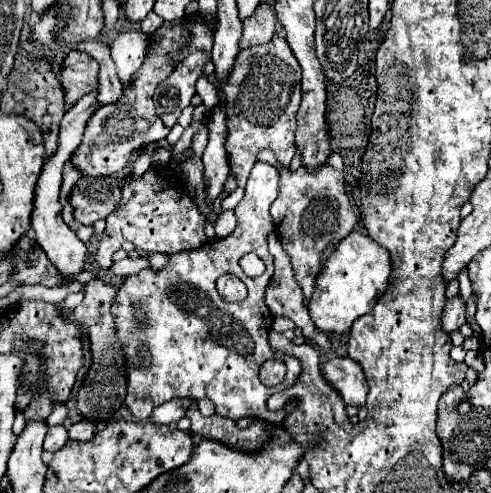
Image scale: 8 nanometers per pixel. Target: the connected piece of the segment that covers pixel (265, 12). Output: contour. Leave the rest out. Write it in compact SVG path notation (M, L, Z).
M259 4L253 16L245 20L243 36L239 40L239 50L267 44L275 36L275 24L277 24L277 18L273 8L269 4Z

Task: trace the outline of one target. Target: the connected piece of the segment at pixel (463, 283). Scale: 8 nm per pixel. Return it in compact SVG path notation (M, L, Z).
M467 268L461 271L458 280L459 280L458 294L463 298L464 302L466 303L470 296L472 295L471 281L469 280Z

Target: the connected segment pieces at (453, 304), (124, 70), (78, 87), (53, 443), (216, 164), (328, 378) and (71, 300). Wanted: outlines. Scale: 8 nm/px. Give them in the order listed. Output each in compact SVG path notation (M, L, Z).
M453 296L451 300L447 300L447 304L443 308L441 324L443 324L445 332L453 332L465 324L465 304L459 296Z
M123 32L111 44L111 58L117 66L117 76L123 88L133 86L133 76L141 68L147 52L147 36L143 32Z
M71 52L65 58L61 78L67 106L75 104L79 98L97 88L97 72L99 64L85 52Z
M53 426L53 428L47 428L47 436L45 436L43 448L49 450L49 452L57 452L67 444L67 440L69 440L67 430L63 426Z
M215 106L211 112L211 120L207 124L209 128L209 144L203 152L203 164L205 164L205 190L209 202L219 198L223 184L229 176L229 160L225 152L225 112L223 106Z
M333 358L321 366L325 382L343 398L349 406L365 406L367 398L367 380L363 370L351 358Z
M83 292L71 293L64 301L58 304L59 310L61 310L62 313L72 310L77 307L83 301L83 299Z

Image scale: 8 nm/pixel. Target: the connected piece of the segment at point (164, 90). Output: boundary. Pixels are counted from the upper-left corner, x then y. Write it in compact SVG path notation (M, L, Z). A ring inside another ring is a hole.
M195 52L187 56L169 78L165 78L159 88L155 88L155 108L159 118L169 128L177 122L181 110L189 106L191 98L195 96L195 82L201 76L201 68L207 62L203 52Z

